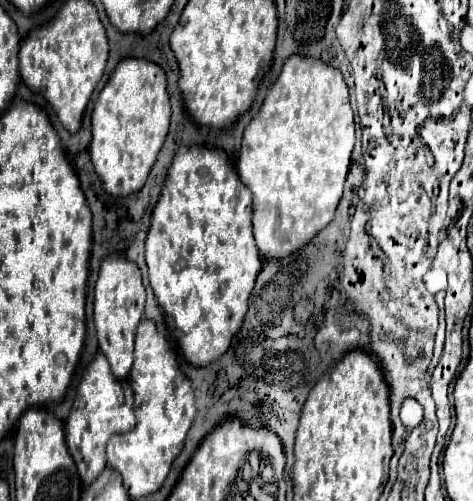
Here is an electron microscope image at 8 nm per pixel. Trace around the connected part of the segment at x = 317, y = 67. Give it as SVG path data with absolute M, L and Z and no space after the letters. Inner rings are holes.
M288 57L280 75L270 85L260 111L252 117L242 137L238 155L238 175L254 195L254 237L266 259L288 257L326 227L342 197L342 187L350 167L354 147L354 119L348 87L338 69L312 57Z

